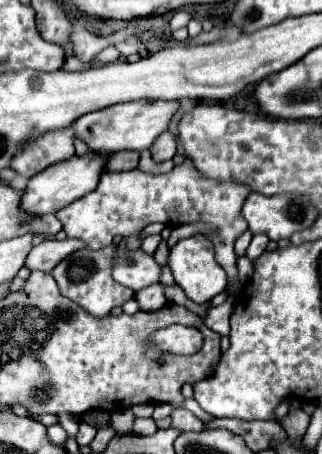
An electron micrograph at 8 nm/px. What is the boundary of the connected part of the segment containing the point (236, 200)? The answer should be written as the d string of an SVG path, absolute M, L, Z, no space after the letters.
M185 160L181 166L175 166L169 174L147 174L141 170L107 170L93 192L61 208L57 212L57 218L61 220L63 230L67 228L67 236L87 242L89 250L101 250L105 246L111 246L111 240L115 236L127 238L131 234L141 234L143 228L153 222L161 222L171 228L191 222L209 222L217 228L217 232L209 236L209 240L215 246L215 258L225 268L227 282L231 286L239 280L237 254L233 250L233 242L239 234L247 230L247 222L243 222L241 216L241 206L247 194L247 186L203 178L199 170L195 170L195 166L189 160Z

